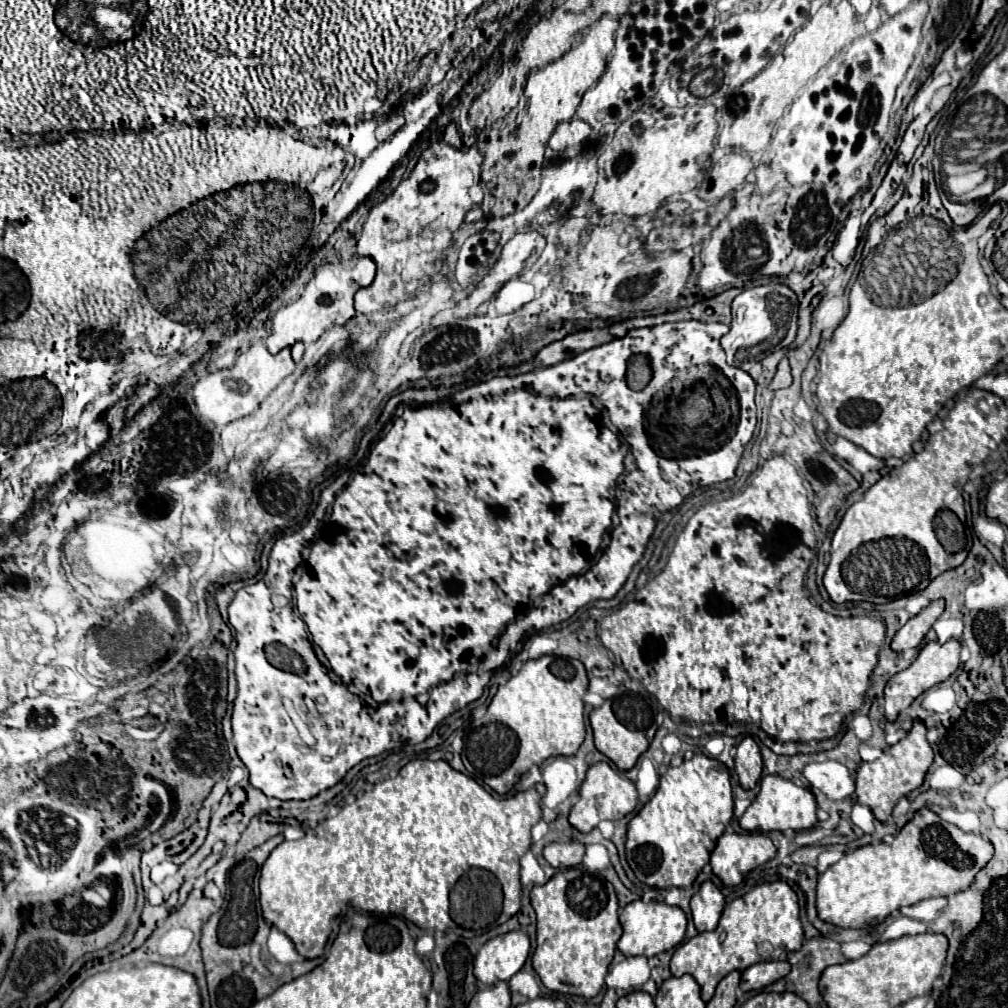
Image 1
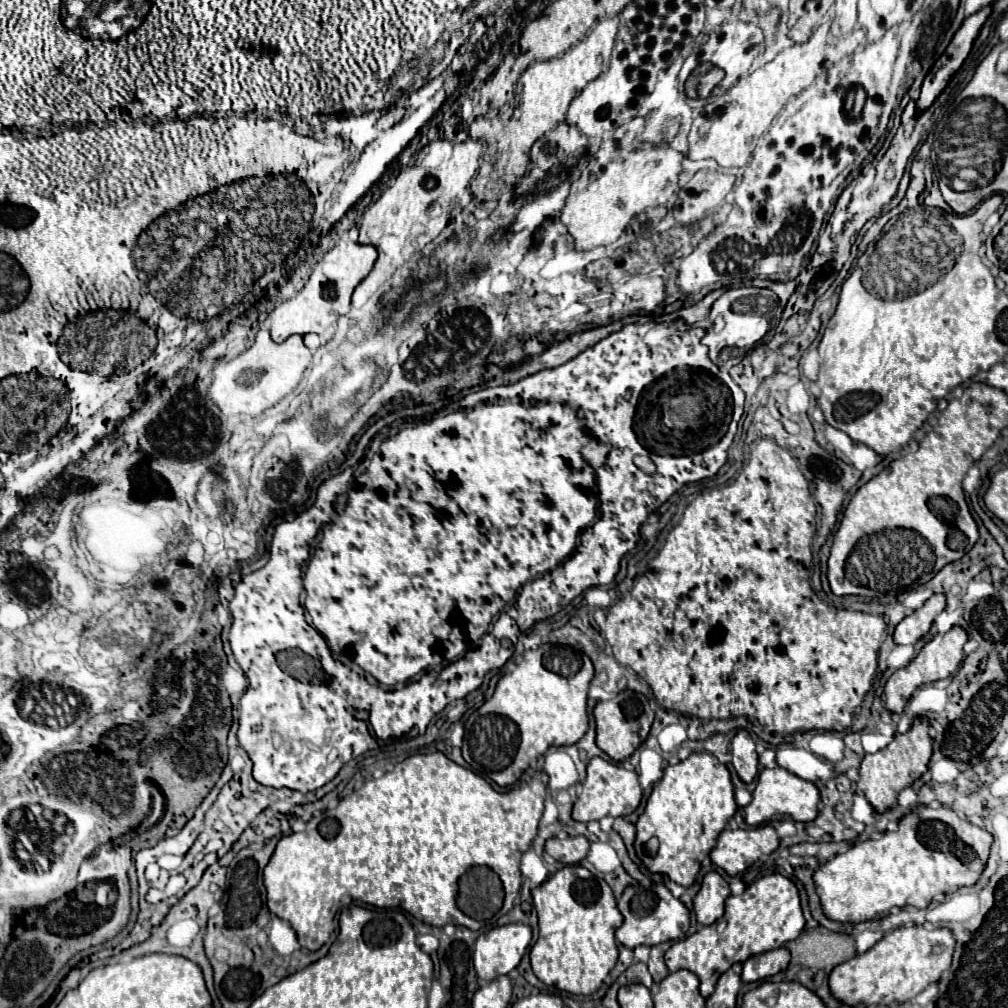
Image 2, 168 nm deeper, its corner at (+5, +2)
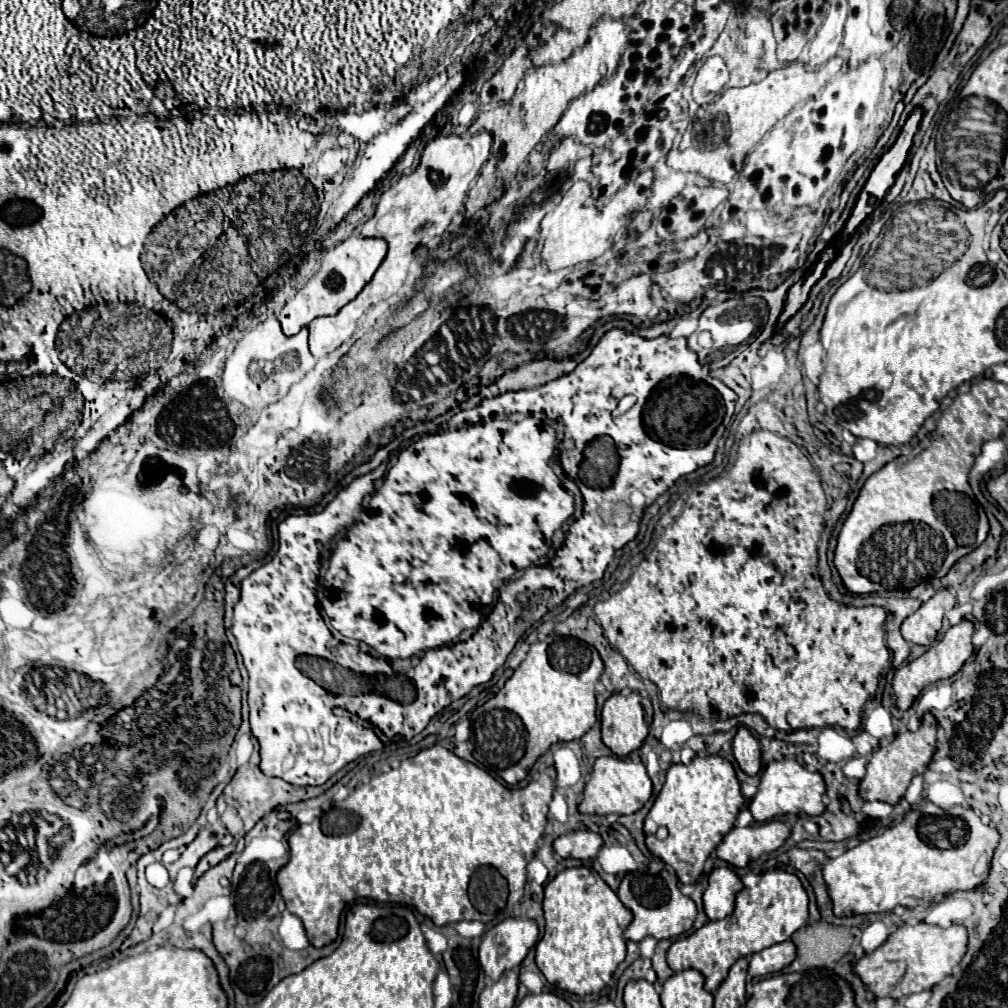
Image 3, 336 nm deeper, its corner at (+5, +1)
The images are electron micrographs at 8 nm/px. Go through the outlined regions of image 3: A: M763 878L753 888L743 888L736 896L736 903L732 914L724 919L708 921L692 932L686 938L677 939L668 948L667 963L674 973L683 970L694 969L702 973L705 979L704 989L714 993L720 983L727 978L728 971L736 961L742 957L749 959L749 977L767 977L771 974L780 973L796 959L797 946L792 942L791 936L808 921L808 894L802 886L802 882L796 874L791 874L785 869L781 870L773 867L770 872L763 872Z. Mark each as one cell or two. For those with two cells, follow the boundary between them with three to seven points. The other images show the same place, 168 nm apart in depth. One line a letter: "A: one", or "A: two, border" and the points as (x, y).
A: two, border (790, 939), (769, 945), (747, 957)

